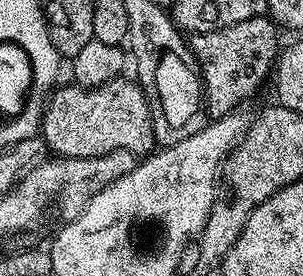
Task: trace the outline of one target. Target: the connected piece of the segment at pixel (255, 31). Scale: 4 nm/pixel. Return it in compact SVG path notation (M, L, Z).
M262 16L243 20L239 24L231 24L227 28L219 28L215 32L203 32L192 35L191 49L197 58L197 66L201 70L201 78L205 81L205 109L210 119L217 119L244 107L244 102L260 88L266 85L271 71L279 55L279 45L277 46L278 27L272 18Z

